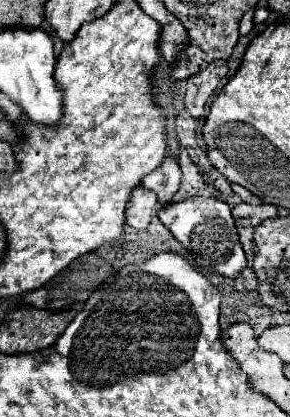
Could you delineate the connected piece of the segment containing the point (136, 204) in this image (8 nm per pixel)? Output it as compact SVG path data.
M143 184L133 188L129 206L125 208L125 222L137 230L137 226L149 226L153 210L159 206L157 196Z

